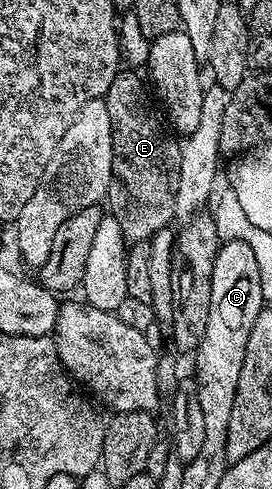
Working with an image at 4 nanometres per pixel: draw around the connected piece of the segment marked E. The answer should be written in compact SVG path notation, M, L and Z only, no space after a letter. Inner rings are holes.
M125 69L113 75L111 87L103 97L107 111L111 114L112 127L112 180L109 183L106 202L109 203L111 218L119 224L126 244L132 245L141 240L152 240L154 233L170 226L175 216L175 197L179 183L180 140L171 130L168 120L158 107L150 86L144 76L139 76L133 69Z

